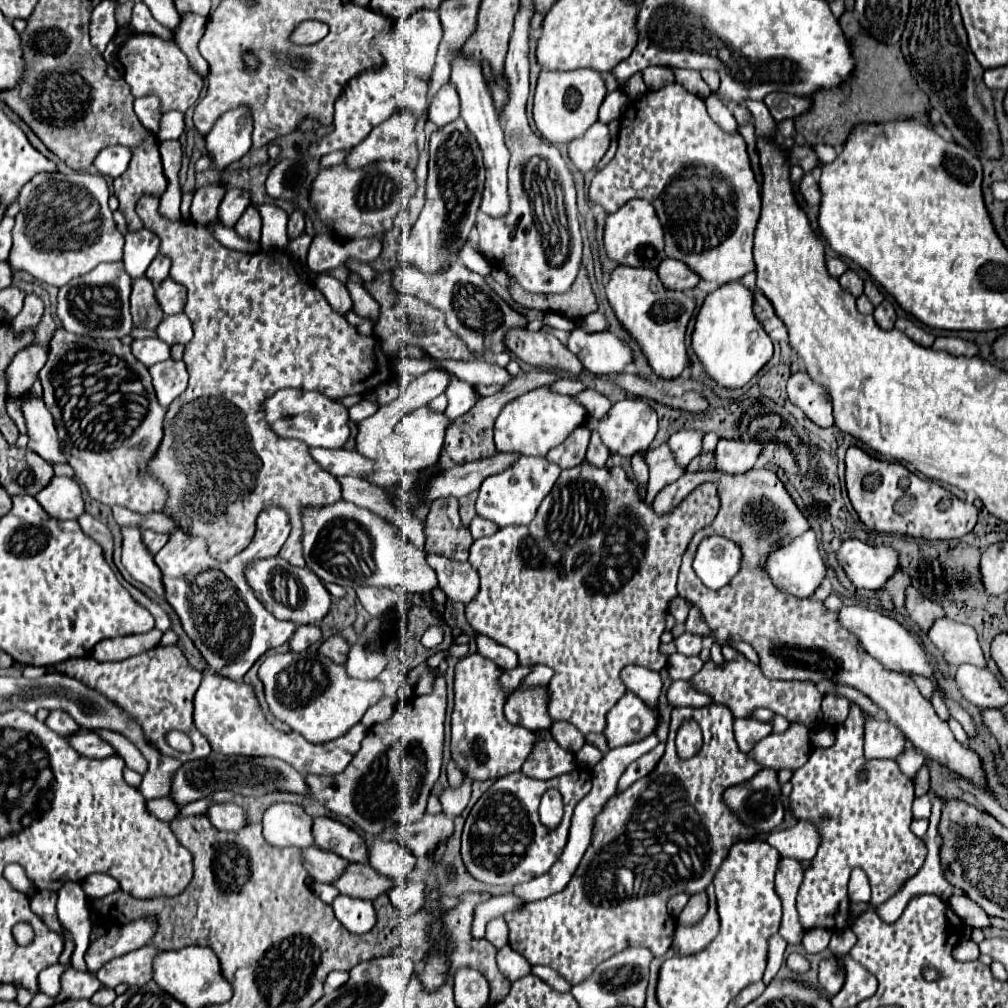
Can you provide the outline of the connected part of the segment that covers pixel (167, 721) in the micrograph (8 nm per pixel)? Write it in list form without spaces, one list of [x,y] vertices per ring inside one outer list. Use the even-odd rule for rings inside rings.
[[[159,644],[151,648],[149,652],[131,656],[121,662],[97,662],[91,656],[73,658],[73,660],[65,660],[57,664],[53,670],[65,672],[67,676],[73,676],[85,682],[89,688],[101,690],[107,698],[113,698],[113,702],[123,706],[131,718],[137,718],[141,722],[145,730],[145,738],[149,738],[149,742],[153,742],[153,746],[157,746],[161,754],[187,762],[193,758],[205,758],[211,752],[209,742],[203,738],[203,734],[193,724],[193,696],[201,684],[203,674],[187,662],[185,654],[181,652],[177,644],[171,644],[171,646]],[[171,730],[181,730],[185,734],[191,734],[191,740],[195,746],[191,756],[187,756],[185,752],[173,750],[167,744],[165,736]]]

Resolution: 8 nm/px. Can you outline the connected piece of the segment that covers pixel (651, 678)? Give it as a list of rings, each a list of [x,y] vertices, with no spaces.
[[[625,666],[621,670],[621,680],[625,682],[627,690],[639,696],[649,708],[659,706],[659,694],[663,688],[659,672],[653,672],[645,666]]]

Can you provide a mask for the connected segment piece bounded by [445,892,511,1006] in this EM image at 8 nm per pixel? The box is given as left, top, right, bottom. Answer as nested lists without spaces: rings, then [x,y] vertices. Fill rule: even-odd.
[[[467,892],[461,896],[461,902],[457,908],[453,910],[447,910],[445,912],[445,926],[447,926],[447,932],[449,932],[449,972],[447,973],[447,982],[451,982],[457,968],[463,968],[463,966],[471,966],[479,972],[483,972],[483,976],[489,980],[489,988],[491,988],[491,994],[489,994],[489,1006],[495,1006],[497,1002],[501,1002],[507,994],[509,994],[509,988],[511,988],[511,982],[501,974],[501,970],[497,968],[495,964],[495,948],[487,942],[487,940],[473,940],[471,938],[471,916],[473,916],[473,906],[477,906],[477,902],[483,902],[485,898],[489,898],[489,894],[473,894],[473,892]]]

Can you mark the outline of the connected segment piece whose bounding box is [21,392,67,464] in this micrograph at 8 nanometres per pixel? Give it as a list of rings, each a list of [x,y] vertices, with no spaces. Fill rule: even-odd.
[[[29,392],[21,400],[21,406],[29,428],[29,448],[33,448],[41,458],[51,464],[67,464],[67,456],[57,438],[53,416],[45,408],[43,400],[33,398],[33,394]]]

